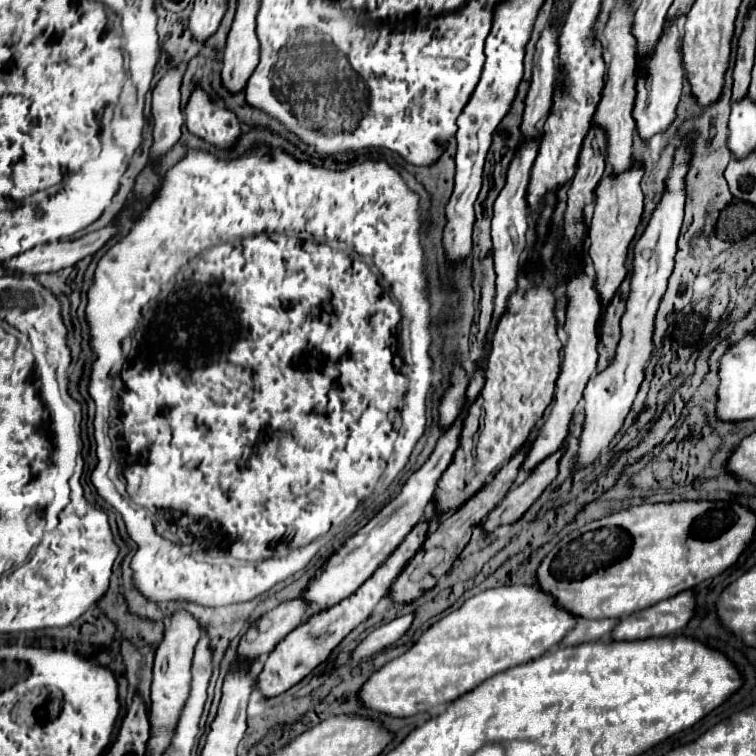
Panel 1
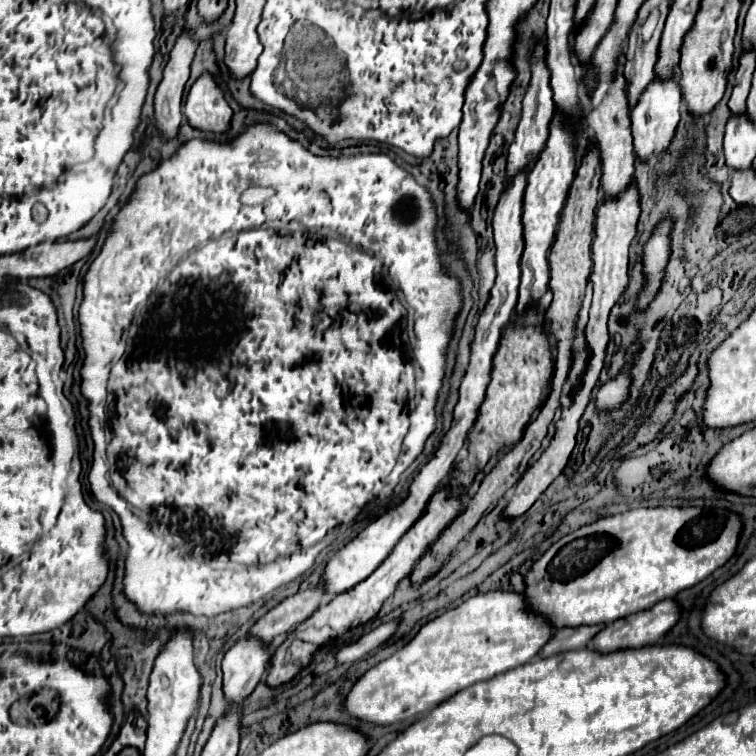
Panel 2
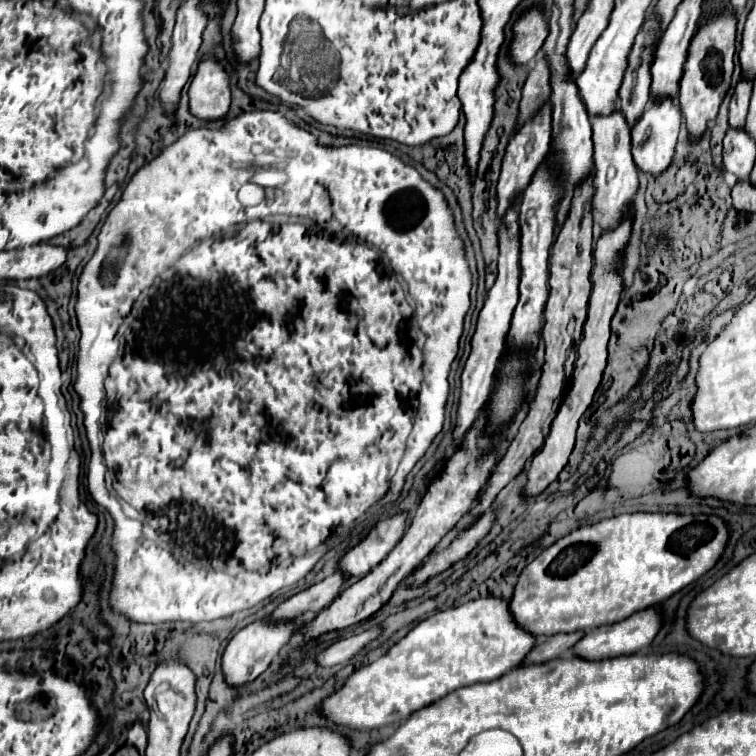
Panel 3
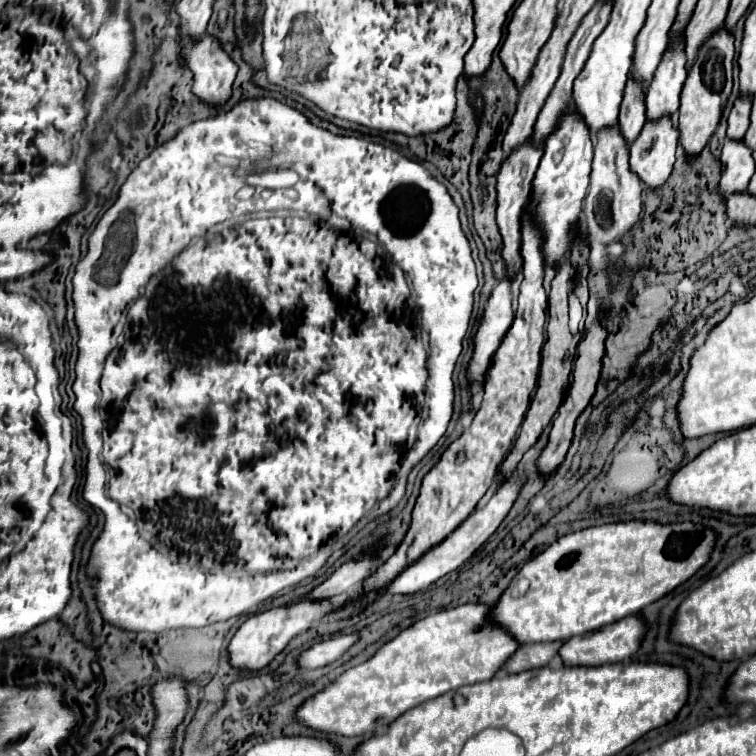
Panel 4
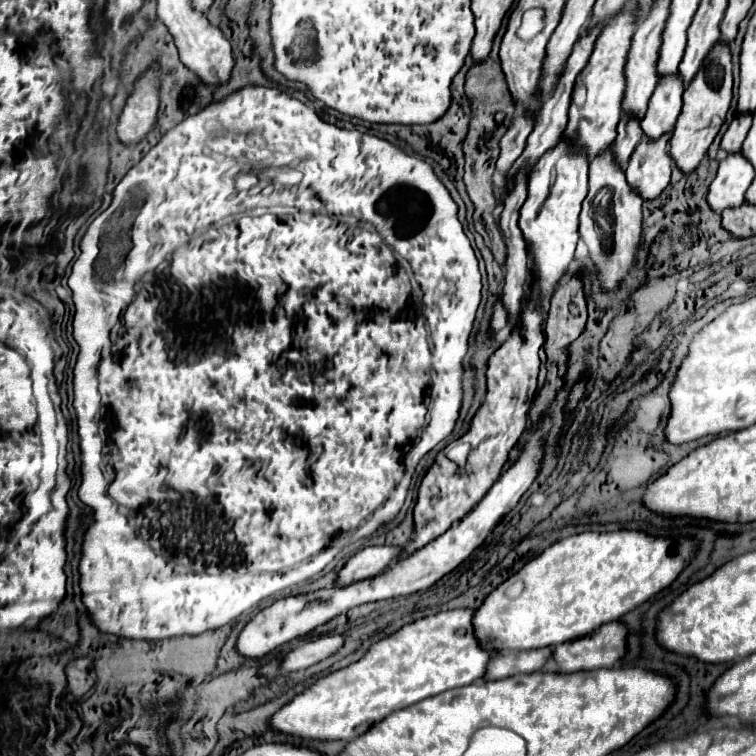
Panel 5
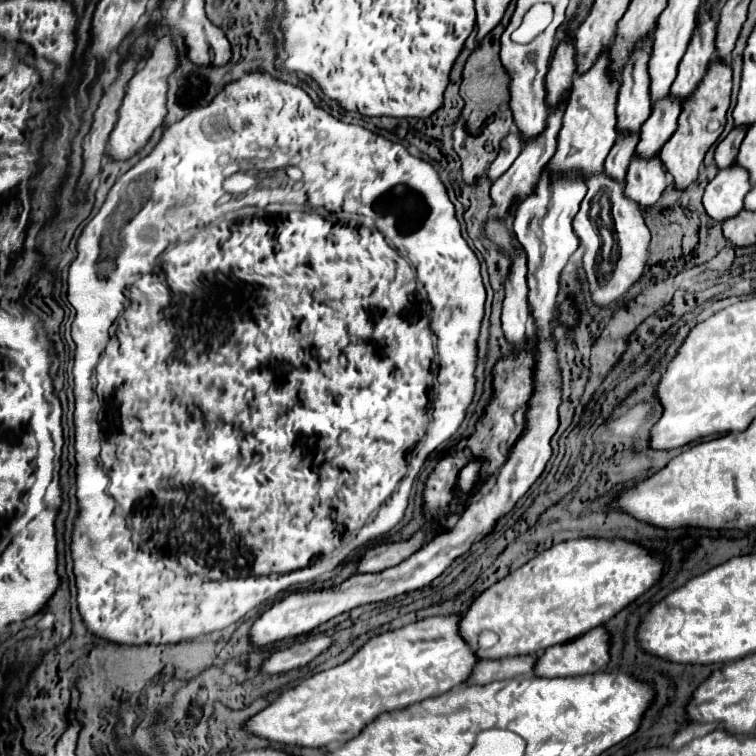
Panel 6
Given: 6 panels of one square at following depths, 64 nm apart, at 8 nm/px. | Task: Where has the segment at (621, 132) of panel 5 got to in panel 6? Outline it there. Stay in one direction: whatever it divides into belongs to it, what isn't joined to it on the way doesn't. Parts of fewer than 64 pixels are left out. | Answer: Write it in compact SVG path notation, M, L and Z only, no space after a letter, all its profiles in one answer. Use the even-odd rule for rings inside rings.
M624 136L624 140L616 140L616 144L612 146L612 150L604 162L606 174L624 182L628 164L632 160L632 152L636 150L636 140L640 140L640 136Z

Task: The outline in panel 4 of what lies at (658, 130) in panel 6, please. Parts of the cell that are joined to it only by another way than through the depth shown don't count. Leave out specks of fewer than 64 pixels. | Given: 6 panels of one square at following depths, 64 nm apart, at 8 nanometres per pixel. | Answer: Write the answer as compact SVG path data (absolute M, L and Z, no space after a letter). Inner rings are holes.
M682 32L680 34L680 52L676 52L676 56L668 56L668 52L664 50L660 68L656 68L656 76L652 78L652 88L648 88L648 92L646 92L646 118L648 120L660 118L664 114L674 116L678 112L678 106L680 106L678 98L680 98L684 80L686 80L686 56L684 56L684 32Z

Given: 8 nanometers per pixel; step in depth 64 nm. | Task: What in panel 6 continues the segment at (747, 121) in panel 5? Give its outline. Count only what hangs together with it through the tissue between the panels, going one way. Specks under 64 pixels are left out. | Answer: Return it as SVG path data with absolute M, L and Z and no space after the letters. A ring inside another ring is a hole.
M734 126L734 128L728 132L728 136L718 144L716 154L714 154L714 160L716 160L716 166L718 166L718 168L726 168L726 166L730 166L730 164L736 160L738 148L740 148L740 144L742 144L746 132L748 132L748 126L744 126L744 128Z

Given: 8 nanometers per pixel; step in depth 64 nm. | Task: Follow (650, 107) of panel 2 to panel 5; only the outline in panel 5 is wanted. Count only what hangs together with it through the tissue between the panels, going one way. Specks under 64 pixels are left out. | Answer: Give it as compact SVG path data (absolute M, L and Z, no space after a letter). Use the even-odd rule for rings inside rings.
M668 132L668 136L660 136L660 140L642 140L636 146L636 152L632 152L632 160L628 162L626 168L626 178L630 182L630 186L634 186L642 198L656 198L670 182L670 172L672 172L672 156L668 152L668 138L672 136L672 132Z

